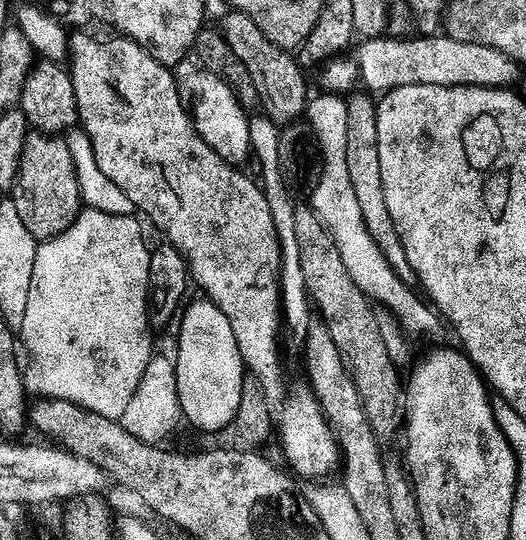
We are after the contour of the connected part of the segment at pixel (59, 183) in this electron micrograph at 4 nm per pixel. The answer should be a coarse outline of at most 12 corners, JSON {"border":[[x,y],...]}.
{"border":[[29,135],[16,213],[38,242],[82,214],[72,149]]}

